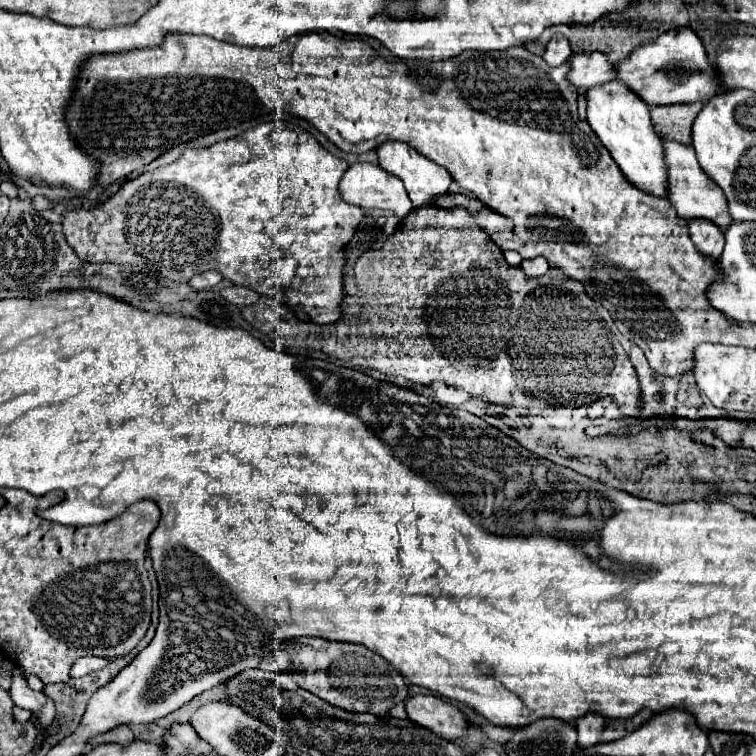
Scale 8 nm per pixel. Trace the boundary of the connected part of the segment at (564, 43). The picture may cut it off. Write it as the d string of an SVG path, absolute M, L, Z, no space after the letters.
M554 34L550 38L550 42L546 44L546 52L542 54L542 58L546 60L548 66L560 66L570 58L570 54L572 54L572 50L568 44L568 38L562 34Z

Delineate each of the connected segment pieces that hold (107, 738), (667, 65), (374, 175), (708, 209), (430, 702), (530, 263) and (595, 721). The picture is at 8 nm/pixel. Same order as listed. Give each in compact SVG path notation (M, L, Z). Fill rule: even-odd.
M116 726L110 732L104 732L96 738L90 740L92 746L102 746L102 744L120 744L120 746L128 746L128 742L134 742L134 734L128 726Z
M687 26L668 30L660 34L656 42L634 48L626 60L614 64L614 70L616 80L638 94L638 98L648 106L670 106L674 102L690 104L698 100L706 102L714 94L722 92L722 86L718 86L718 74L706 58L702 40Z
M376 164L350 166L340 180L340 194L348 204L390 210L398 218L404 218L412 210L402 180Z
M664 142L664 148L666 148L666 162L668 162L668 178L670 178L668 180L670 182L668 200L676 208L680 218L686 218L686 220L704 218L704 220L714 222L720 230L726 230L726 226L734 224L734 220L730 218L728 206L726 206L726 196L722 194L722 190L718 190L718 186L698 166L694 148L682 146L678 142Z
M412 696L406 700L406 712L408 718L430 732L438 734L440 738L454 740L466 734L468 722L466 716L450 702L444 702L438 696Z
M532 258L532 260L522 260L520 268L522 268L528 276L542 276L550 266L548 266L546 258Z
M586 714L576 722L576 730L578 730L578 744L582 748L590 748L594 744L600 742L600 732L604 730L606 720L598 714Z

